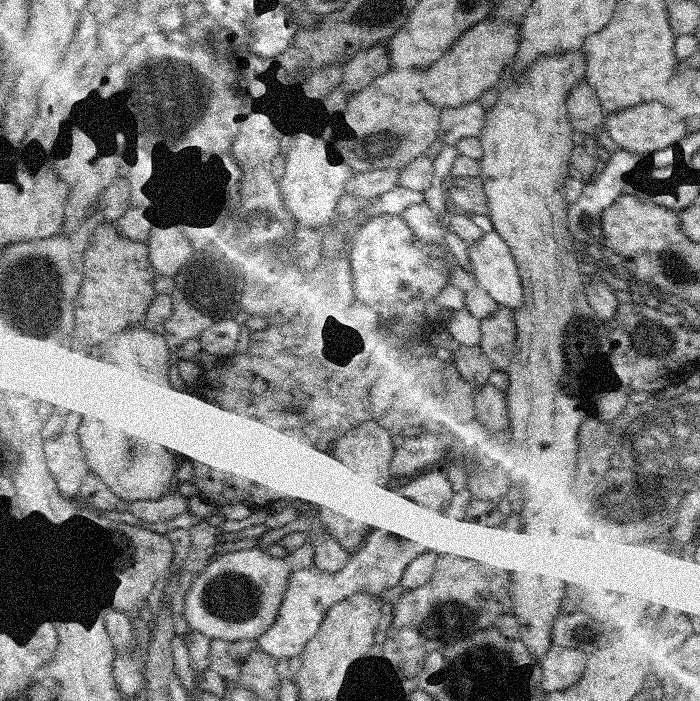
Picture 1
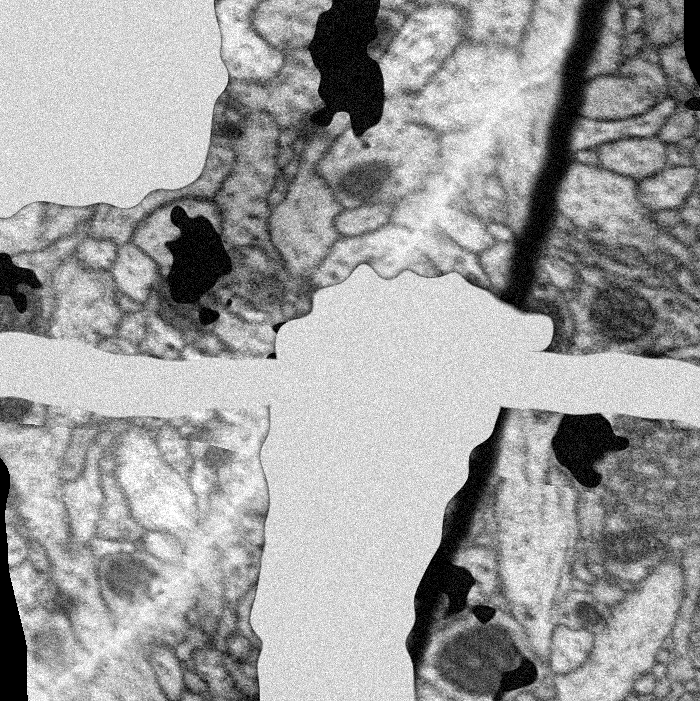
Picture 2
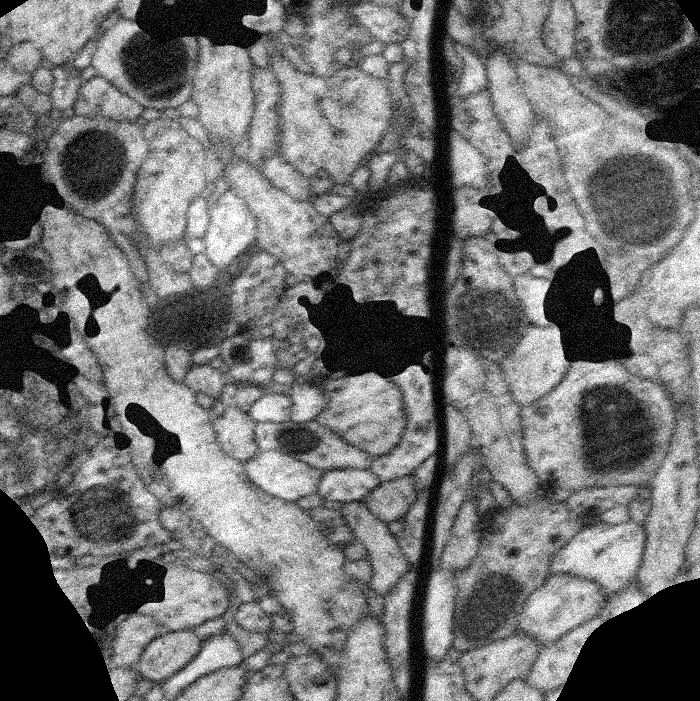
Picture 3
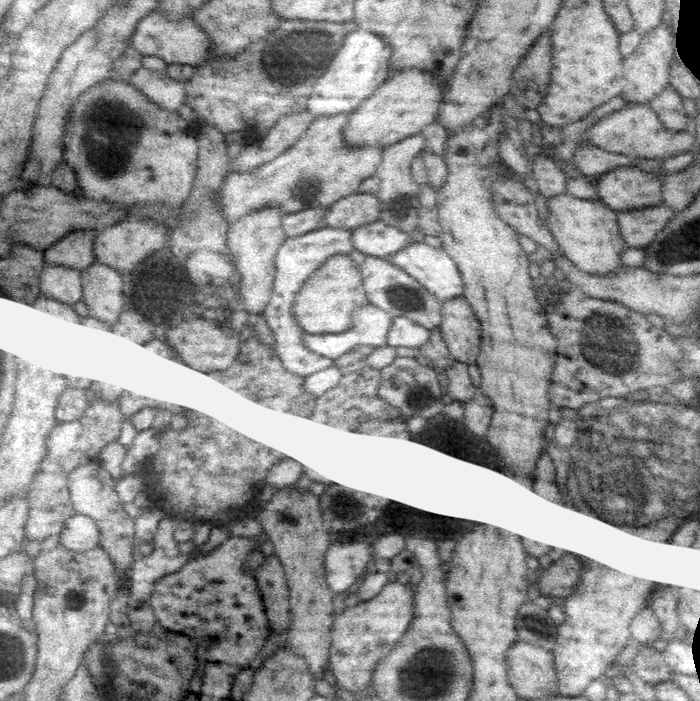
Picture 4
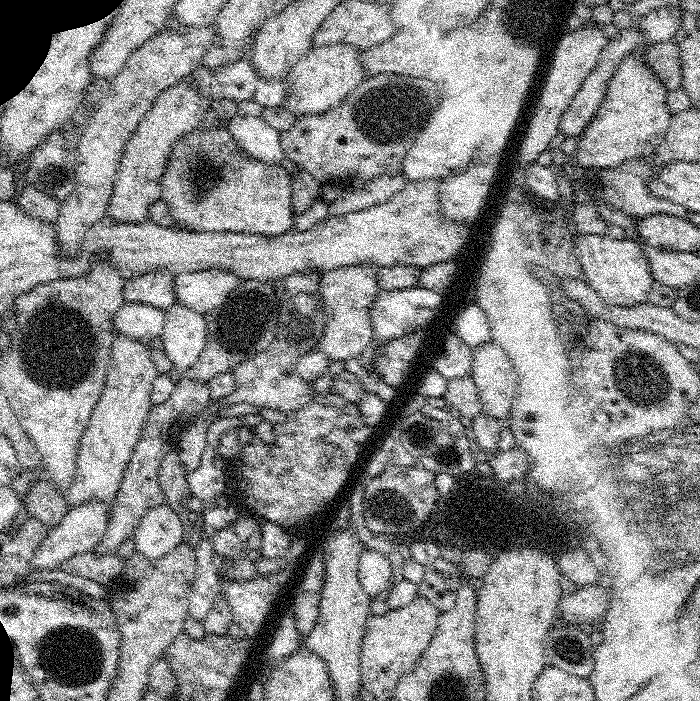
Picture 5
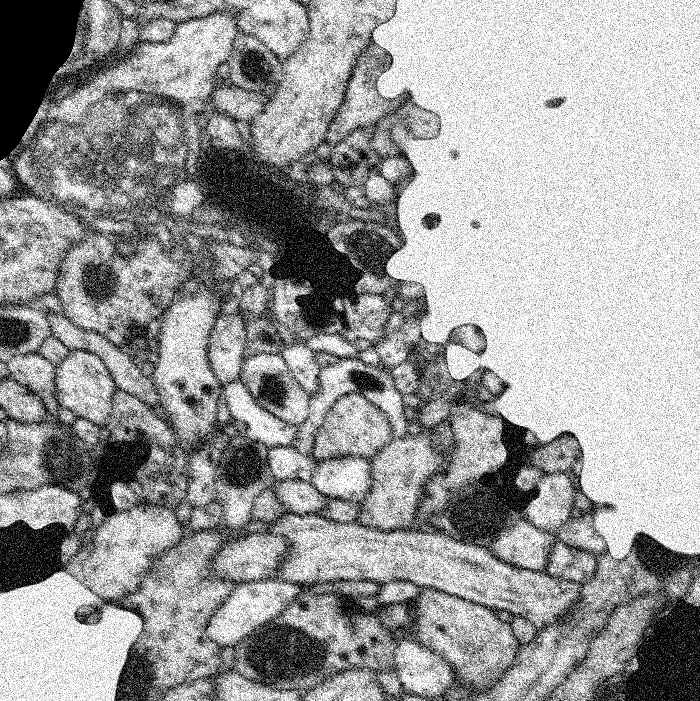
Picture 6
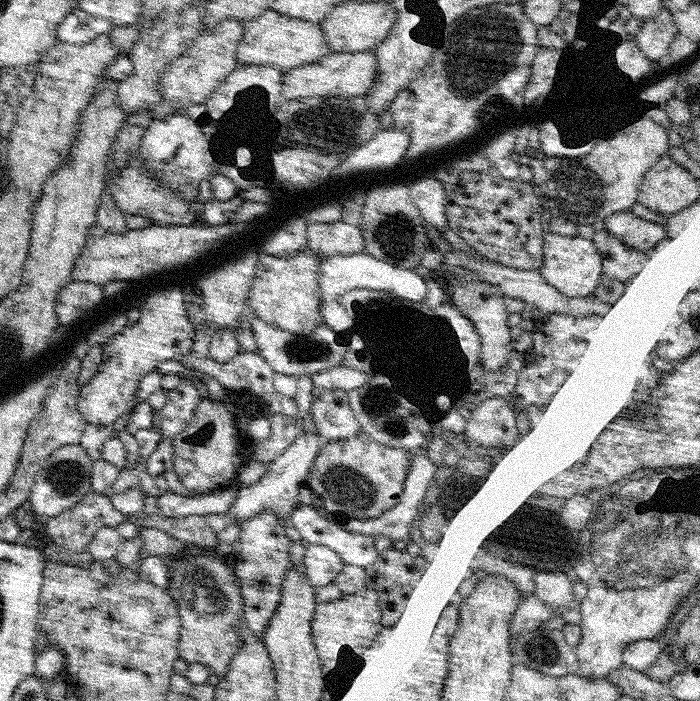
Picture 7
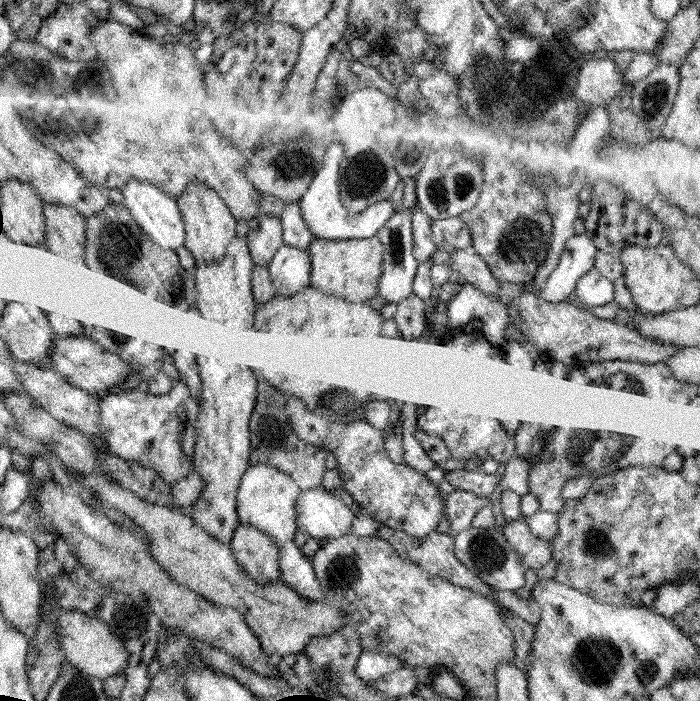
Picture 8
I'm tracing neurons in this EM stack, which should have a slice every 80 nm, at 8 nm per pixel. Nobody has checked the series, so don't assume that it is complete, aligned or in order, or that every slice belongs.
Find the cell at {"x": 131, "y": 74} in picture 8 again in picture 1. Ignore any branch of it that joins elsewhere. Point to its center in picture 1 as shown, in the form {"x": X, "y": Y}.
{"x": 580, "y": 0}

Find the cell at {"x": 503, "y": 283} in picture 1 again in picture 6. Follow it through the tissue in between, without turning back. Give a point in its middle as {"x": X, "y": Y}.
{"x": 250, "y": 419}

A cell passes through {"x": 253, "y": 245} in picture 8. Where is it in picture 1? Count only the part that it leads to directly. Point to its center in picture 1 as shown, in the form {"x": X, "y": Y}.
{"x": 417, "y": 176}

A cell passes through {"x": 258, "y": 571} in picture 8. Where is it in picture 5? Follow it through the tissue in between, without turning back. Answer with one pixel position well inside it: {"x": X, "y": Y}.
{"x": 157, "y": 290}

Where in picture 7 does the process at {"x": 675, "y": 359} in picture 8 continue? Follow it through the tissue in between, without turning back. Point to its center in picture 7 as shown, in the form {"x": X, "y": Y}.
{"x": 249, "y": 693}

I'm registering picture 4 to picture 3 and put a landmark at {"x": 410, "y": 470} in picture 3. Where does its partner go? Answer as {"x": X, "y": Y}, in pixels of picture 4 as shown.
{"x": 331, "y": 228}

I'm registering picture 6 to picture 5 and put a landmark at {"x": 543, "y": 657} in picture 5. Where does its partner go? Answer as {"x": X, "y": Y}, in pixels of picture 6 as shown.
{"x": 282, "y": 67}

